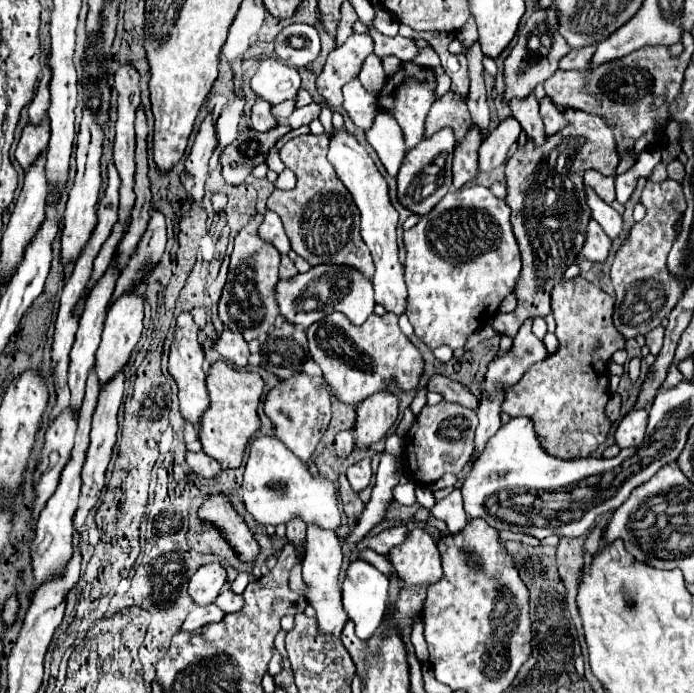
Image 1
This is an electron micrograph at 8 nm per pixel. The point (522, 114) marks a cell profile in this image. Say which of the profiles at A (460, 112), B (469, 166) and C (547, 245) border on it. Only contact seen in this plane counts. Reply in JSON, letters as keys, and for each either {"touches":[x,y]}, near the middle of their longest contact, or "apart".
{"A":"apart","B":"apart","C":{"touches":[534,140]}}

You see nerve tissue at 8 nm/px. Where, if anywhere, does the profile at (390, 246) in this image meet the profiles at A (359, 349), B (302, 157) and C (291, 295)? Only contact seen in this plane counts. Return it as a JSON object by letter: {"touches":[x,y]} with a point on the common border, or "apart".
{"A":{"touches":[393,312]},"B":{"touches":[355,206]},"C":{"touches":[373,291]}}

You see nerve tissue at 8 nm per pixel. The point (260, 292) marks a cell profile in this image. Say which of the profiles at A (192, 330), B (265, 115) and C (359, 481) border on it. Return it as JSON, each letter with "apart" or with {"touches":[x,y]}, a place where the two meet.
{"A":"apart","B":"apart","C":"apart"}

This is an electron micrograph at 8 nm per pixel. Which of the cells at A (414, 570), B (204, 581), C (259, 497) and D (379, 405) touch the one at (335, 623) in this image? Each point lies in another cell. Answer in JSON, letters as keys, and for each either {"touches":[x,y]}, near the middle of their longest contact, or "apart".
{"A":"apart","B":"apart","C":{"touches":[321,527]},"D":"apart"}

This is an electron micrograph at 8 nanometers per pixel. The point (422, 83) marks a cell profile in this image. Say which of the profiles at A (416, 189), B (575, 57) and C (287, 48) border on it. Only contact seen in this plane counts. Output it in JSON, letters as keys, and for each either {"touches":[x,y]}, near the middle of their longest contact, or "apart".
{"A":{"touches":[416,144]},"B":"apart","C":"apart"}

